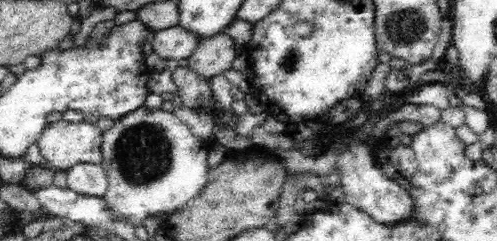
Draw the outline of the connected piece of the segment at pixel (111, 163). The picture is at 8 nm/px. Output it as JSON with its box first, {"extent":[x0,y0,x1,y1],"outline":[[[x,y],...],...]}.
{"extent":[102,106,209,225],"outline":[[[145,106],[130,111],[114,120],[113,126],[102,133],[102,163],[109,185],[104,199],[109,209],[117,214],[119,221],[142,225],[151,215],[169,215],[185,207],[189,201],[199,197],[203,185],[207,183],[207,153],[209,144],[197,139],[191,130],[175,114],[162,108]]]}

